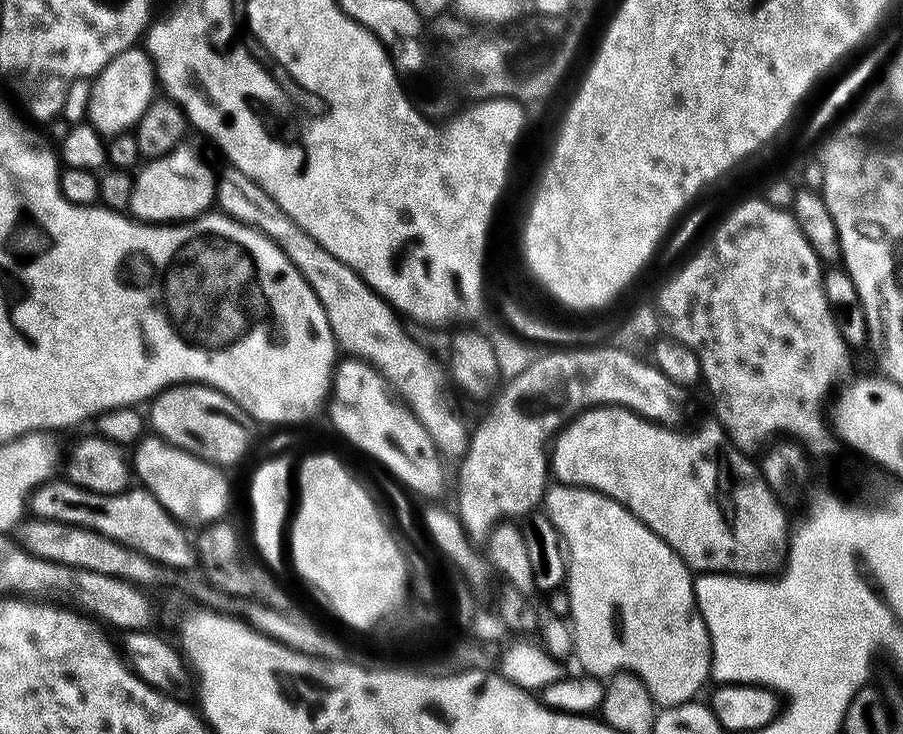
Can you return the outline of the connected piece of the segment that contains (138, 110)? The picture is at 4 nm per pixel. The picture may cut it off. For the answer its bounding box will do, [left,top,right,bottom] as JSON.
[87,46,157,138]

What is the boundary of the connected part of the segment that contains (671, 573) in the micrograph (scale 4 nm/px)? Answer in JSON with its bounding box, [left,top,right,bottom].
[542,483,711,708]

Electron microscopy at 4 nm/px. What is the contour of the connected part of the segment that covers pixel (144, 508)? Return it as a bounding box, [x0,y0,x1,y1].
[30,478,198,570]

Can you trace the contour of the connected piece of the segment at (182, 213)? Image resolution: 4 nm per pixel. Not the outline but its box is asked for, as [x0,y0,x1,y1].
[127,146,217,224]

